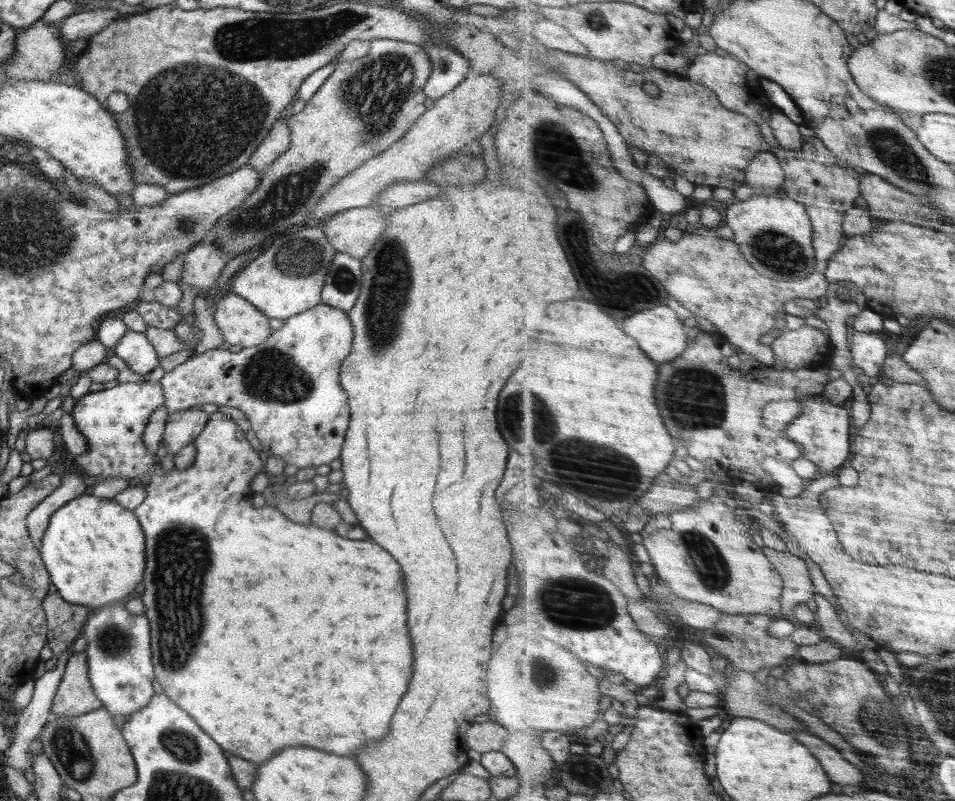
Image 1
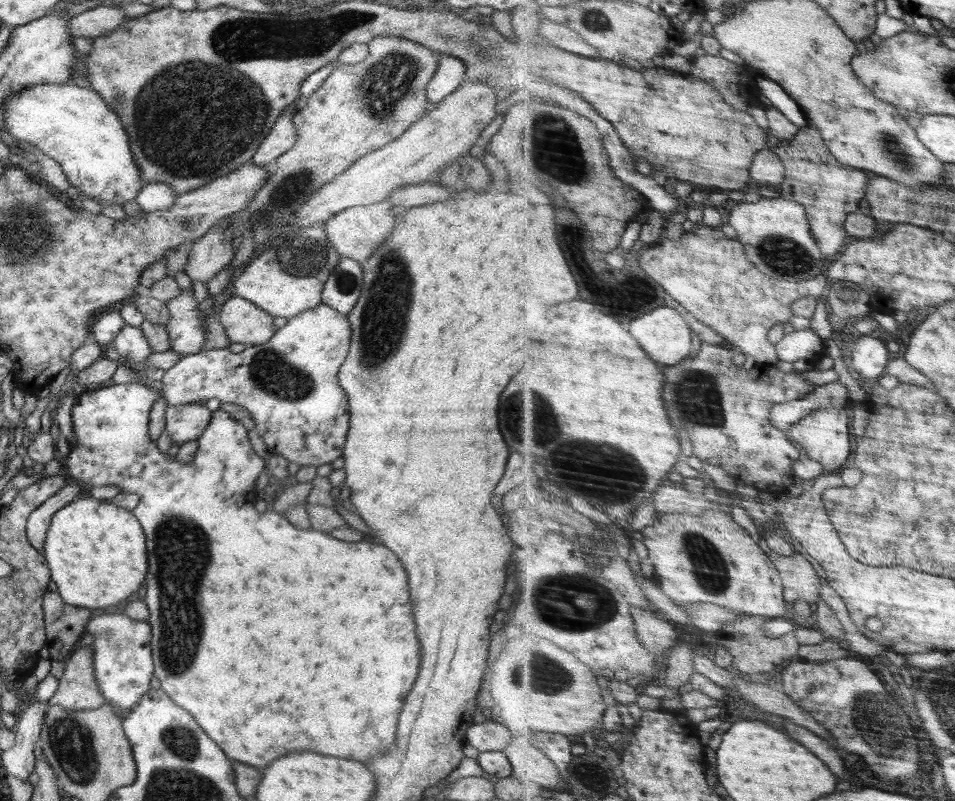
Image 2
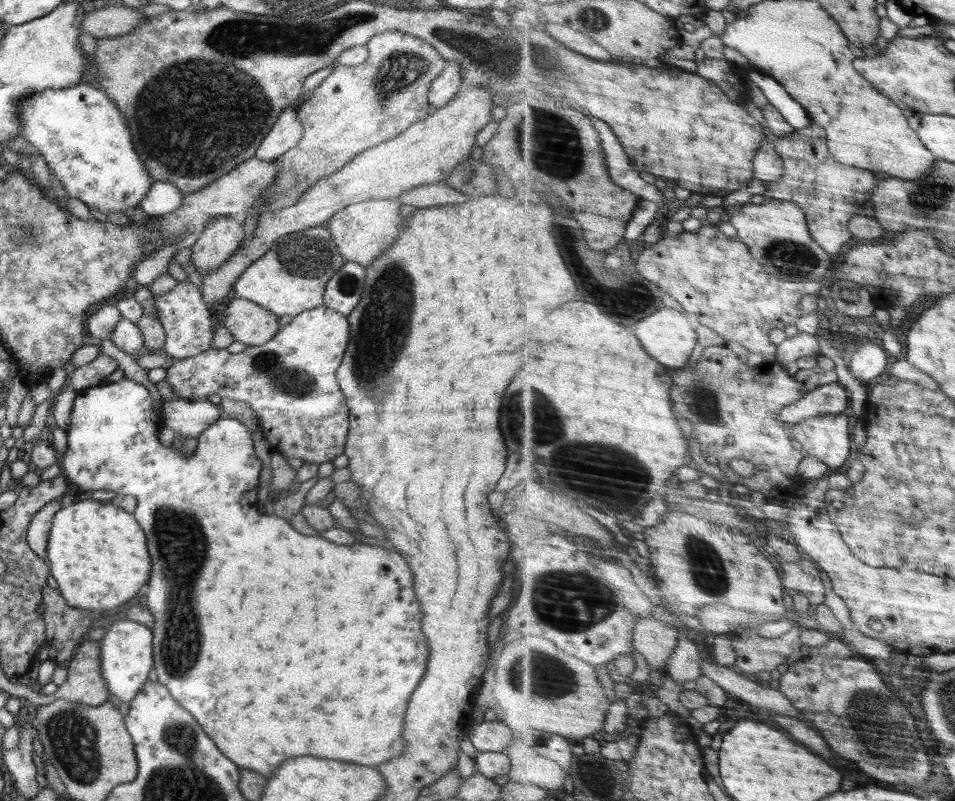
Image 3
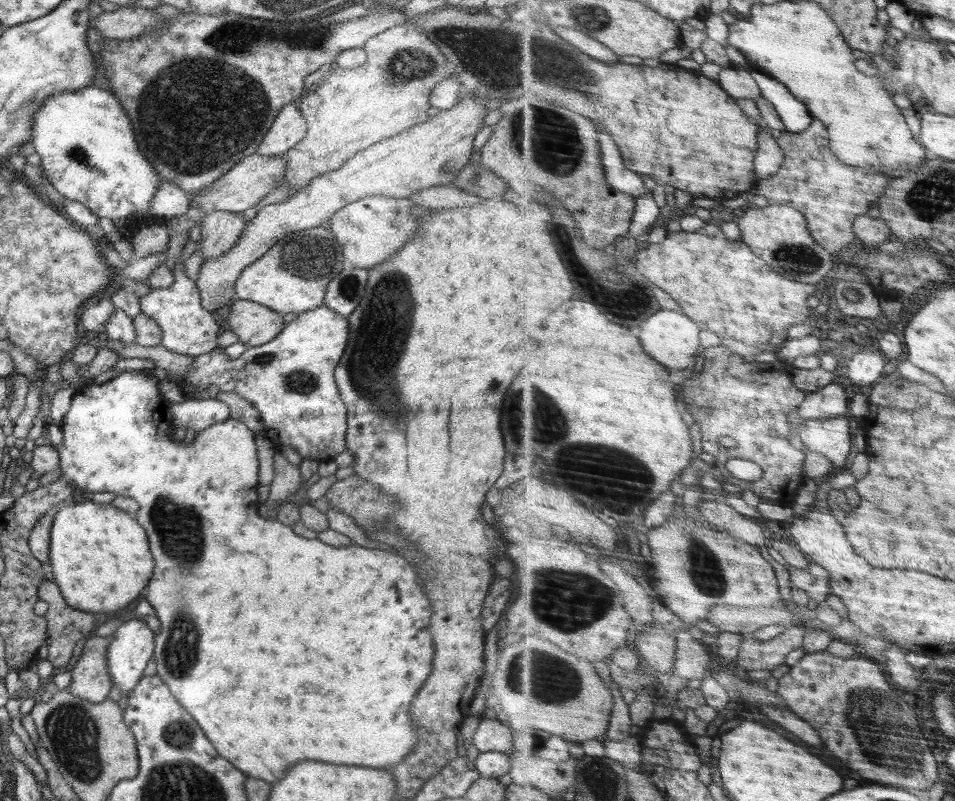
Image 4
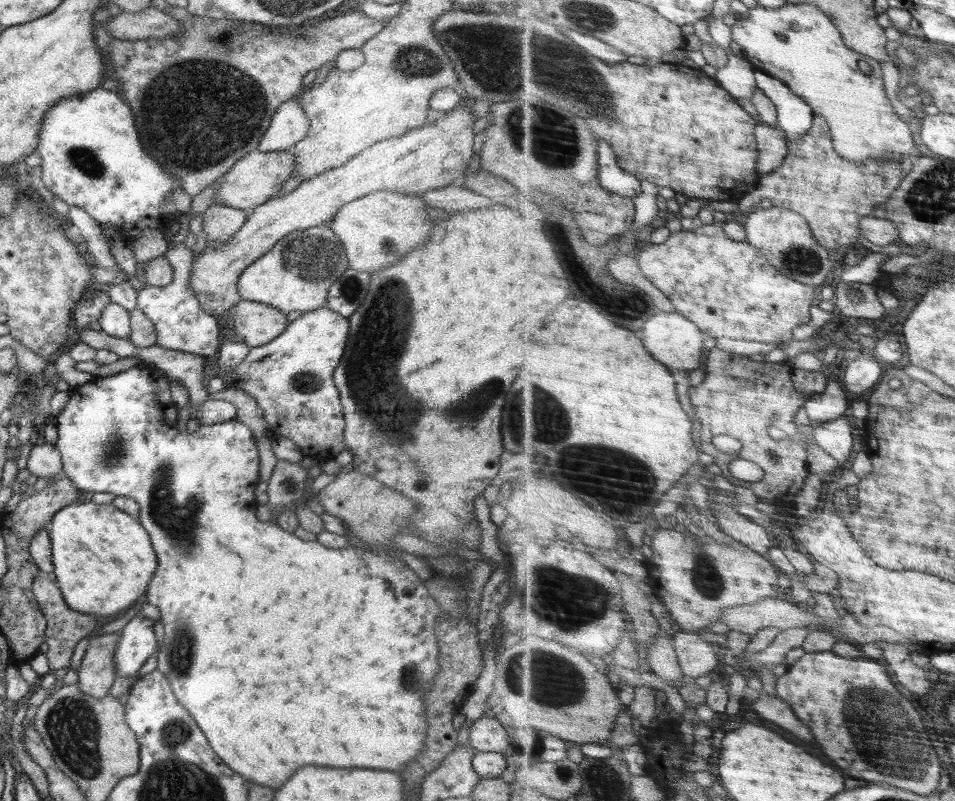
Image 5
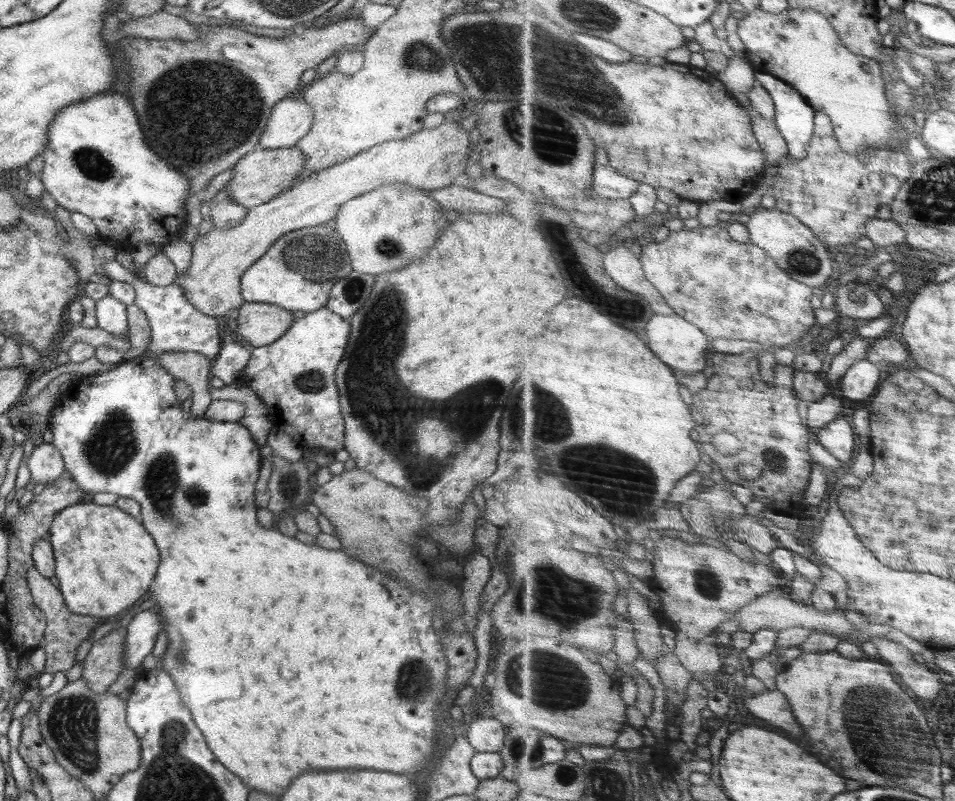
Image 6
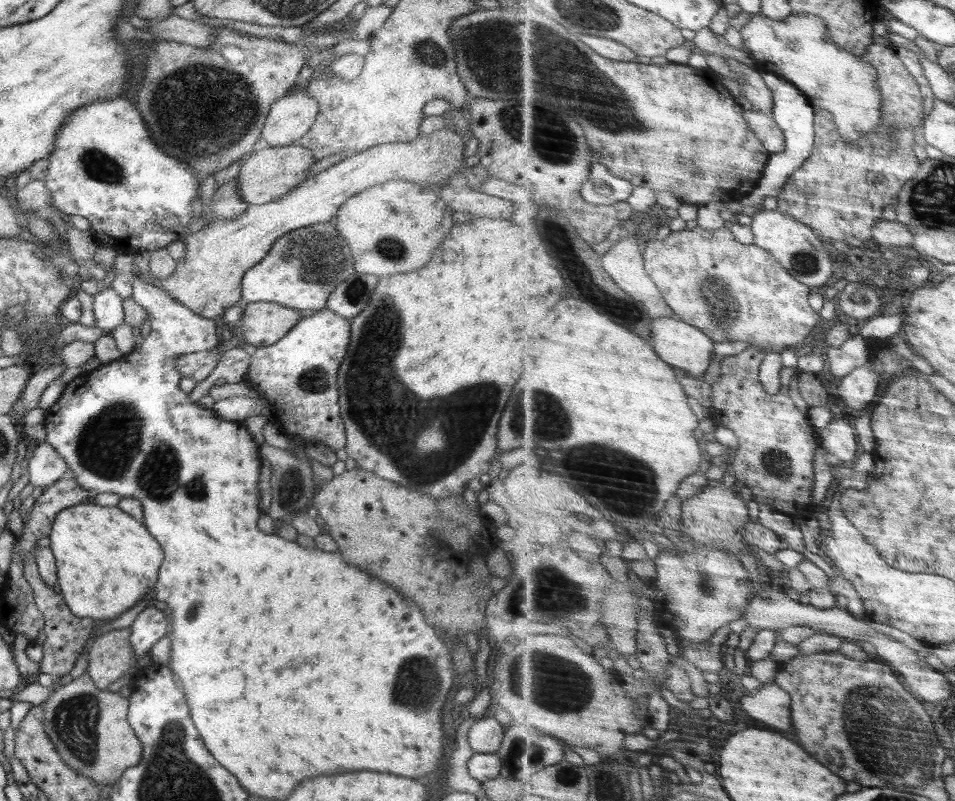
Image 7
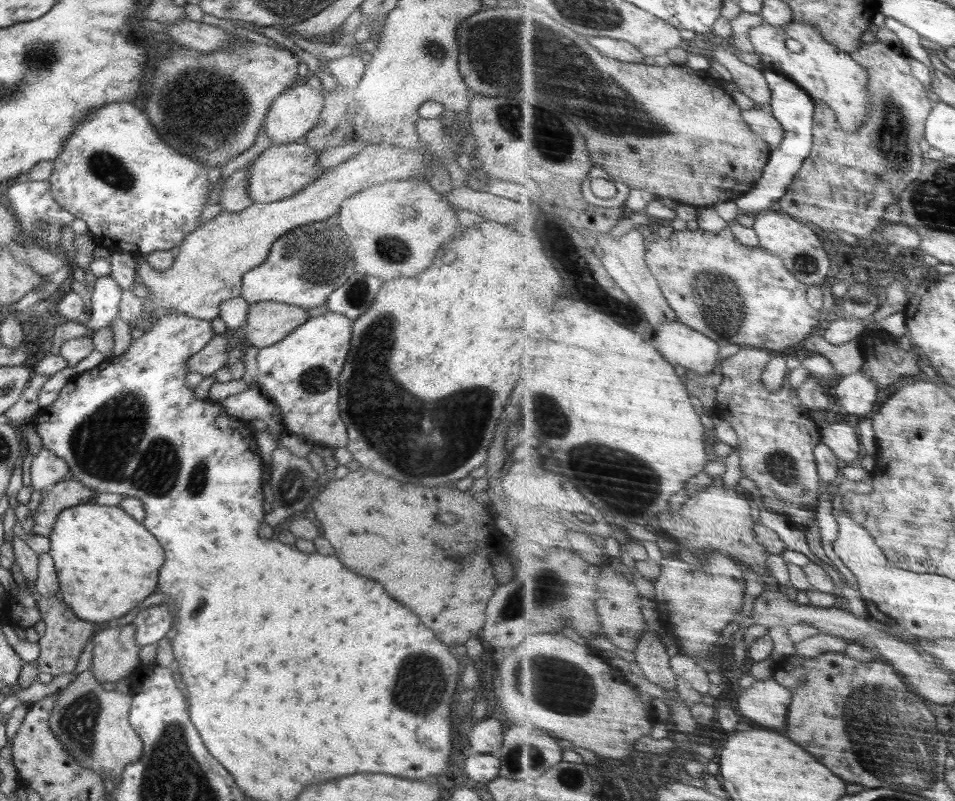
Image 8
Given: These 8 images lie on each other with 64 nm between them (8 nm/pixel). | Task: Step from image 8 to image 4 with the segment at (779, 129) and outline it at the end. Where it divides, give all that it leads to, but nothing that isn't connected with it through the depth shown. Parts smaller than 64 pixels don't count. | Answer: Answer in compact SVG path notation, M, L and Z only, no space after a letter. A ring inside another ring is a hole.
M762 128L759 134L759 154L756 170L760 179L777 175L786 160L786 153L779 141L780 134L772 129Z

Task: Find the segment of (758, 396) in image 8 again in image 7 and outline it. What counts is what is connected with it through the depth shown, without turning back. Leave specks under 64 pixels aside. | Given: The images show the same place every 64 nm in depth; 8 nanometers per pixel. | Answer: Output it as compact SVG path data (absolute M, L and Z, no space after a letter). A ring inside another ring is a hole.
M757 345L749 346L745 351L737 355L732 355L725 357L722 360L721 368L722 368L722 375L718 382L712 385L712 394L709 393L710 400L707 404L704 404L704 409L706 411L707 416L710 417L711 420L714 421L715 429L717 426L725 426L732 429L735 434L739 437L740 446L737 450L733 453L728 453L726 455L726 460L724 461L723 466L725 466L726 471L731 471L737 478L737 480L745 482L746 486L748 486L754 494L754 500L758 503L764 503L770 506L773 506L775 509L782 511L783 513L788 513L789 515L793 515L794 517L800 516L800 519L804 519L802 516L806 514L804 510L800 510L800 504L802 506L812 506L814 503L814 482L816 482L816 449L821 448L823 446L823 438L819 434L818 428L814 424L812 424L810 420L810 414L807 412L804 414L798 406L796 406L796 402L794 402L794 398L792 398L792 394L790 394L790 382L792 382L792 377L796 376L796 374L800 371L800 368L797 367L786 367L782 371L782 380L783 380L783 387L782 390L778 394L770 394L767 391L766 386L761 379L761 370L763 362L766 360L768 351L763 350L761 347Z

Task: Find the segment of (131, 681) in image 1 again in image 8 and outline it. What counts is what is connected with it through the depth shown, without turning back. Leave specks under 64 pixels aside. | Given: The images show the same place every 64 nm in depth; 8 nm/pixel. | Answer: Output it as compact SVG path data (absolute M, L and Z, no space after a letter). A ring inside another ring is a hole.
M152 605L133 618L135 641L139 648L147 644L156 644L166 637L174 624L174 614L167 605Z

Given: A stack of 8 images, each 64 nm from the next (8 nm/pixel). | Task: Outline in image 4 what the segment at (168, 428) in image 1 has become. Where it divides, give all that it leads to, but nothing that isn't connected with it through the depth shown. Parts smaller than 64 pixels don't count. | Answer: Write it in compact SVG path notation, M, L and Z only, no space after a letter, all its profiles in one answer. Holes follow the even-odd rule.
M208 397L202 399L186 398L182 403L168 403L173 428L182 427L198 433L204 428L224 422L230 417L230 408L220 400Z

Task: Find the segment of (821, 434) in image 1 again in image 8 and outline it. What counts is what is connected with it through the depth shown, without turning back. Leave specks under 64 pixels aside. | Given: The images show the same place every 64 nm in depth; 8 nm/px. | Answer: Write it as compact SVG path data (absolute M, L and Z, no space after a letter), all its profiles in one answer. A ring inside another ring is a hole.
M830 421L830 425L823 429L823 442L831 448L838 458L849 464L858 460L862 454L858 430L848 422Z

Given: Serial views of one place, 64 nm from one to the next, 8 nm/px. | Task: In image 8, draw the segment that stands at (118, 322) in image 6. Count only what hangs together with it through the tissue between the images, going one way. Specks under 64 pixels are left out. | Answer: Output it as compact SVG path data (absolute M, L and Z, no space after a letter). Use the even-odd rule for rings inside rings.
M110 275L98 278L95 283L90 290L91 318L89 323L84 323L84 327L98 331L110 327L112 320L120 318L119 304L123 293Z

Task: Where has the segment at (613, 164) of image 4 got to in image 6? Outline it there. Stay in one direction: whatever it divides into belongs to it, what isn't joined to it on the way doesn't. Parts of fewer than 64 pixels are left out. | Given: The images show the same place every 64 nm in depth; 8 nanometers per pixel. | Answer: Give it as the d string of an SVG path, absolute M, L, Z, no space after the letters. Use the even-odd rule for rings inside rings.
M600 148L596 161L595 179L589 190L591 196L603 198L631 199L639 191L641 183L634 177L624 176L618 168L611 165L610 152L607 148Z

